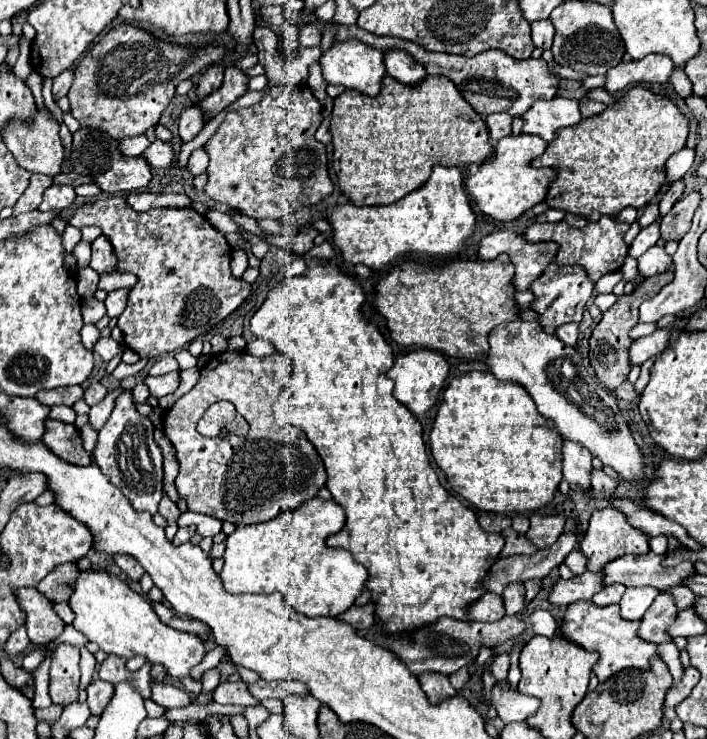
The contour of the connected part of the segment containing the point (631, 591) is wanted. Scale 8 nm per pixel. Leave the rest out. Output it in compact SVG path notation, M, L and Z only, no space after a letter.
M650 586L628 588L620 600L620 616L624 620L640 620L656 596L658 596L658 590Z

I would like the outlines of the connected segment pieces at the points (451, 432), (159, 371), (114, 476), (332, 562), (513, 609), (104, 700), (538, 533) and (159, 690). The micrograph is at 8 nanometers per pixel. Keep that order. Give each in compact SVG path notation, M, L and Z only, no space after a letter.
M468 372L450 380L430 432L430 450L454 492L484 512L506 516L512 516L512 512L536 512L552 502L562 480L562 436L554 422L536 410L534 400L520 384L496 380L488 372Z
M162 356L160 360L156 360L152 364L152 368L148 370L148 374L150 376L162 376L162 374L168 374L168 372L172 372L176 368L178 368L178 362L174 360L174 356Z
M126 390L118 396L116 406L98 434L98 442L94 448L94 462L102 468L102 472L126 494L132 502L134 510L154 514L158 510L158 502L162 498L162 452L154 442L154 426L148 418L140 416L134 408L132 392Z
M310 498L298 510L286 510L278 514L278 518L272 518L262 524L252 524L244 528L236 528L226 538L226 552L222 556L224 568L222 568L222 584L228 592L280 592L288 606L300 614L306 616L328 616L336 618L344 610L348 610L354 600L364 590L368 572L362 564L358 564L348 550L340 548L328 548L326 538L334 532L338 532L346 522L342 506L338 506L334 500L322 500L322 498Z
M522 582L510 584L506 586L506 590L502 592L504 598L504 606L506 606L506 614L518 614L524 608L524 594L522 594Z
M96 678L90 686L88 686L88 706L90 706L90 712L94 716L100 716L102 710L106 708L106 704L110 702L112 694L114 694L114 686L106 680L100 680Z
M532 514L530 516L530 528L526 536L538 546L552 546L558 536L564 532L564 514L552 514L552 516L542 516L542 514Z
M150 680L150 688L152 688L152 700L164 708L184 708L192 702L190 694L178 686Z

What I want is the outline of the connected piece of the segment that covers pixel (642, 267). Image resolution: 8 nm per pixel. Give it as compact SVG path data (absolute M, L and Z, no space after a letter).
M652 246L646 254L642 254L638 258L638 270L644 278L654 276L654 274L662 274L668 268L672 268L672 258L660 246Z

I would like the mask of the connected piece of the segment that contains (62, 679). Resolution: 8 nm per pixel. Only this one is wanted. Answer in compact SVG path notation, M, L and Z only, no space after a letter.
M60 644L52 654L50 698L54 704L68 706L78 700L80 652L72 644Z

